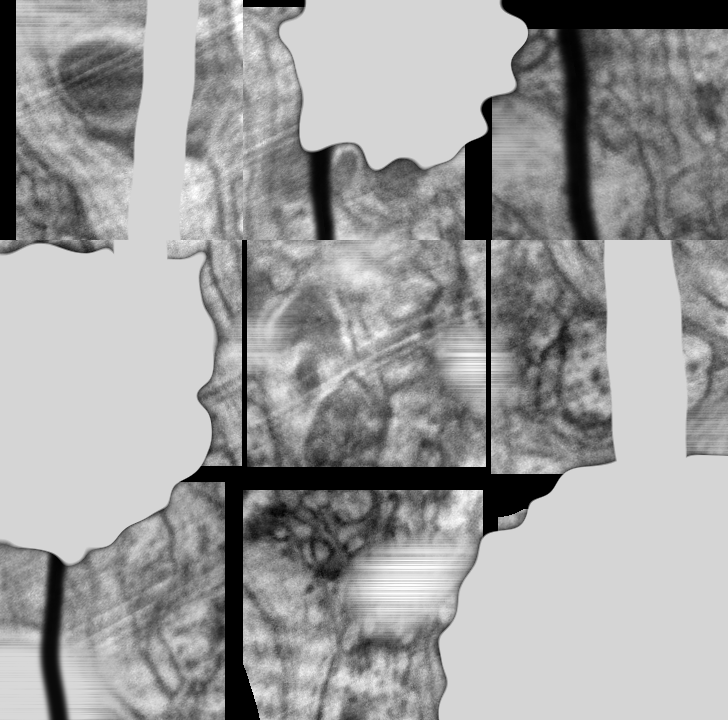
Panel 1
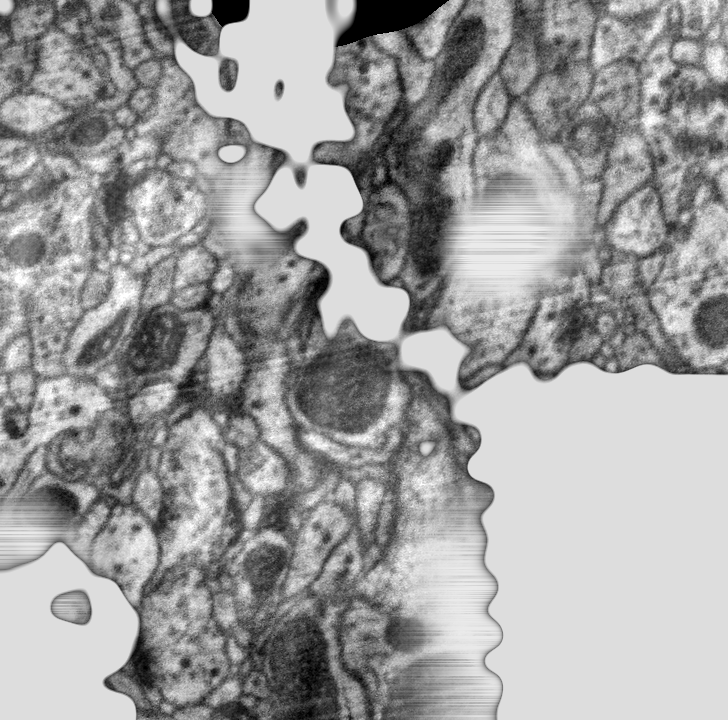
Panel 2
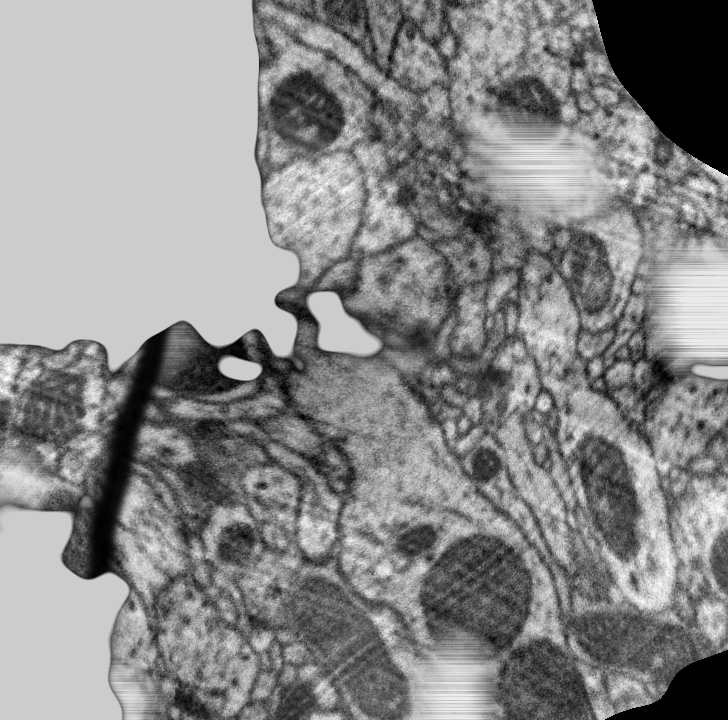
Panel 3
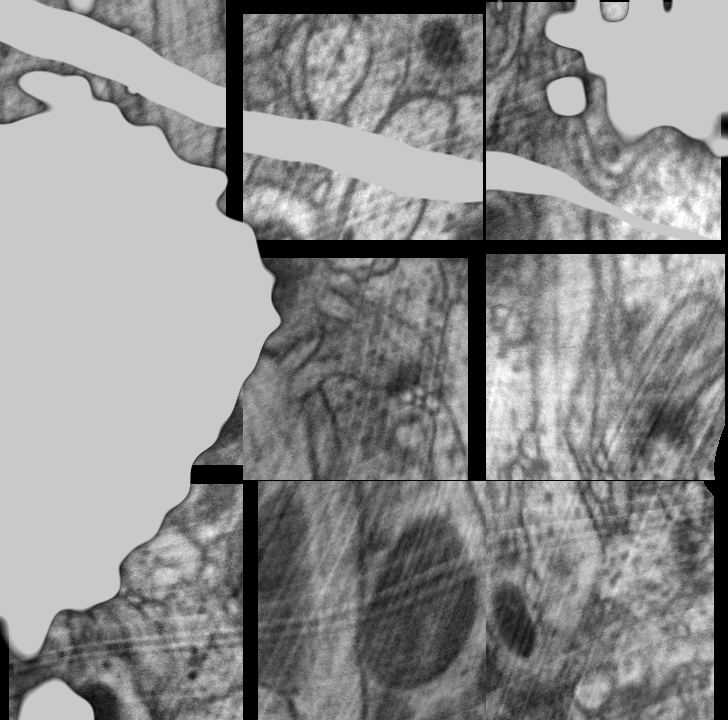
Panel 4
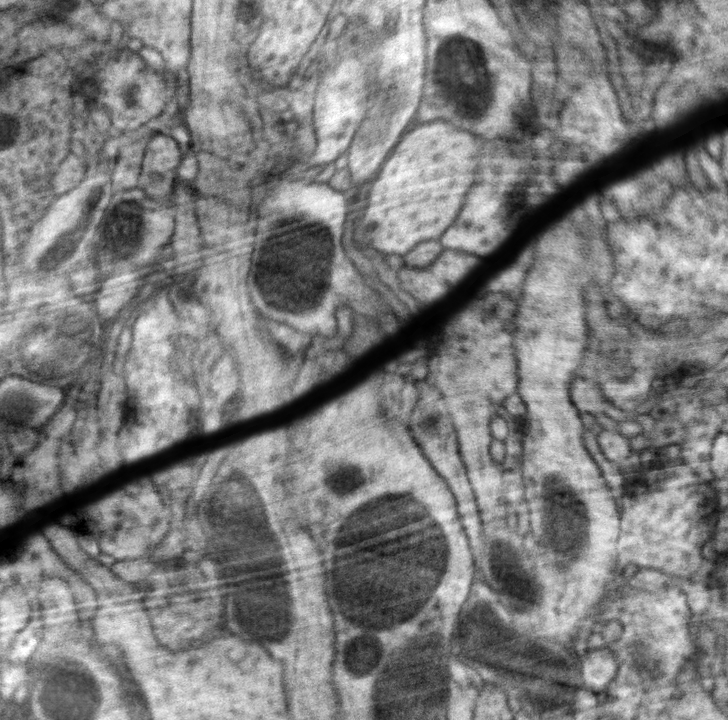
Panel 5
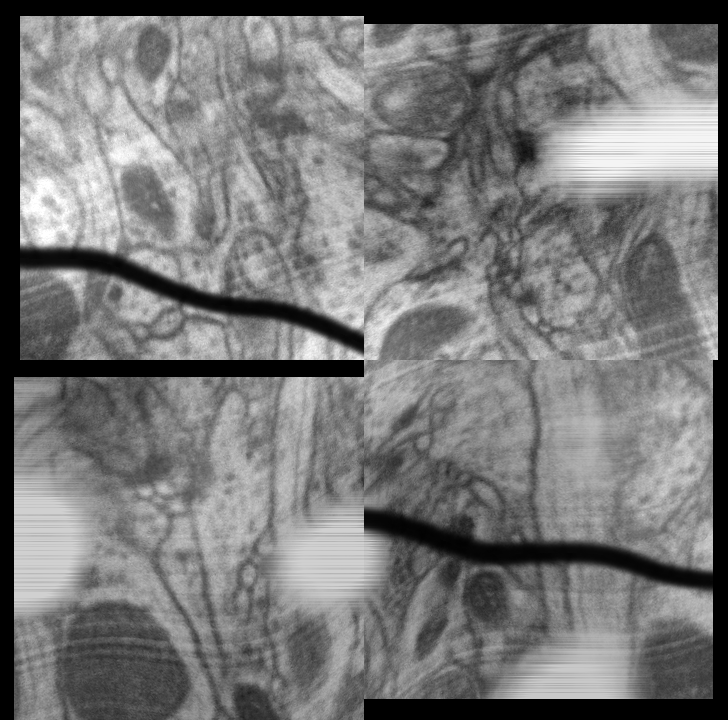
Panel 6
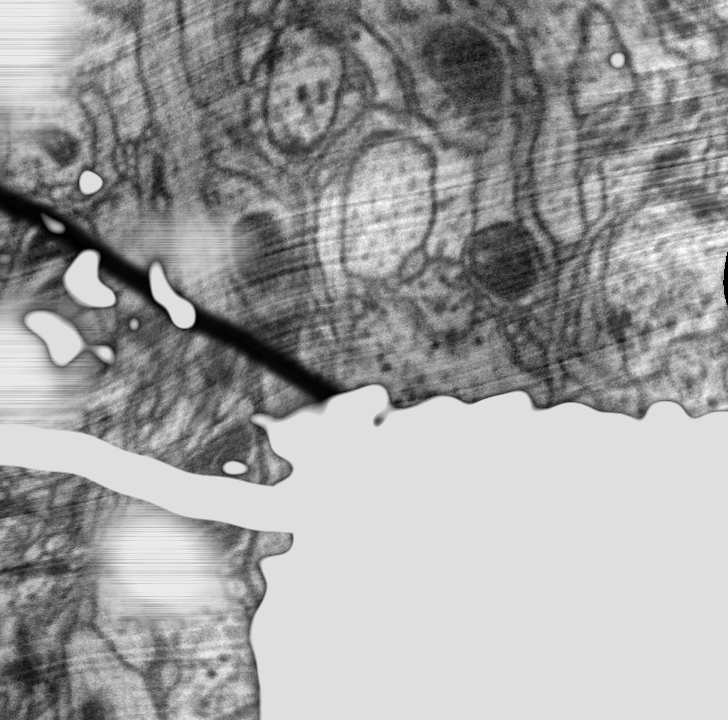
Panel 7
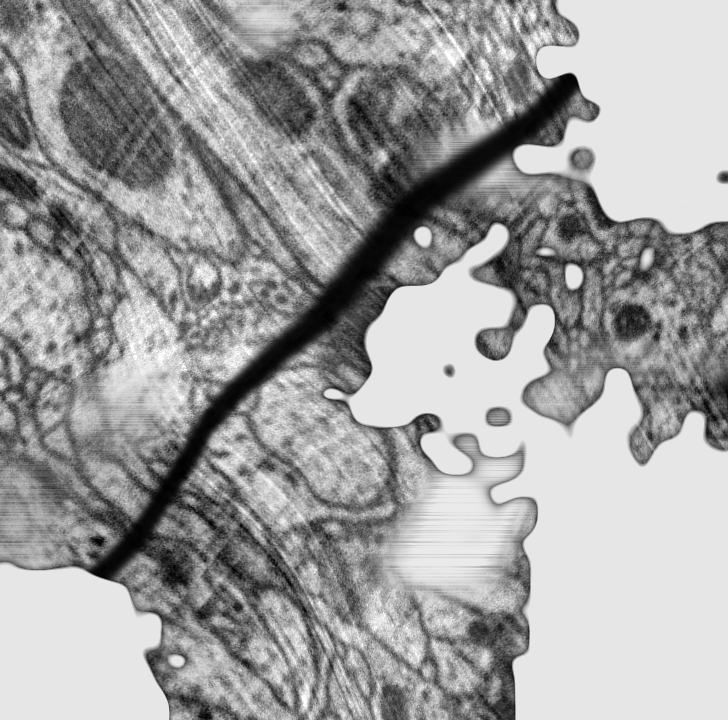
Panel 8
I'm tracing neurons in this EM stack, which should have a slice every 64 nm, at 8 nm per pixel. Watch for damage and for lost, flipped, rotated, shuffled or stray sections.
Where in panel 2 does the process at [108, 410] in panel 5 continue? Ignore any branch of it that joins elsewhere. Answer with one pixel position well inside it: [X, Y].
[148, 497]

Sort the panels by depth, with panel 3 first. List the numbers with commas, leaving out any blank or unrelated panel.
3, 2, 5, 6, 4, 8, 1, 7

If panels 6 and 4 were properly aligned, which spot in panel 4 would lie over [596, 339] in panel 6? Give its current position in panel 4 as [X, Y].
[193, 612]

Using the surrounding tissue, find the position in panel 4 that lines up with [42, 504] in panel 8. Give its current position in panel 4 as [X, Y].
[647, 321]

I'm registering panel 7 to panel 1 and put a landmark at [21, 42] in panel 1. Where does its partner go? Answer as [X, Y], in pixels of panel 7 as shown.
[202, 208]

